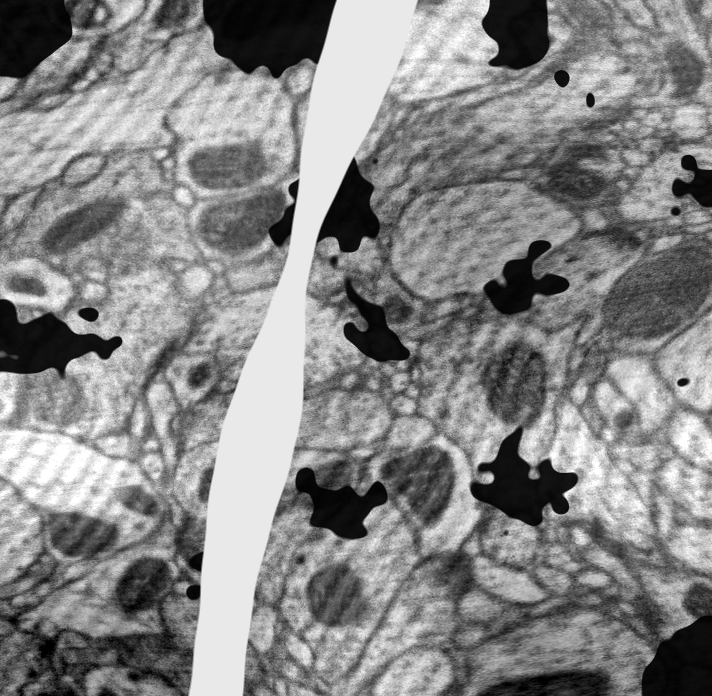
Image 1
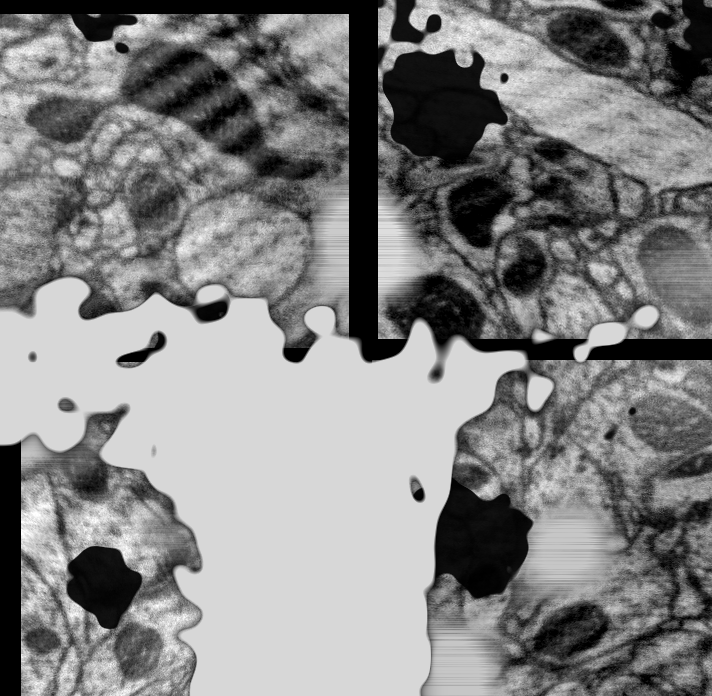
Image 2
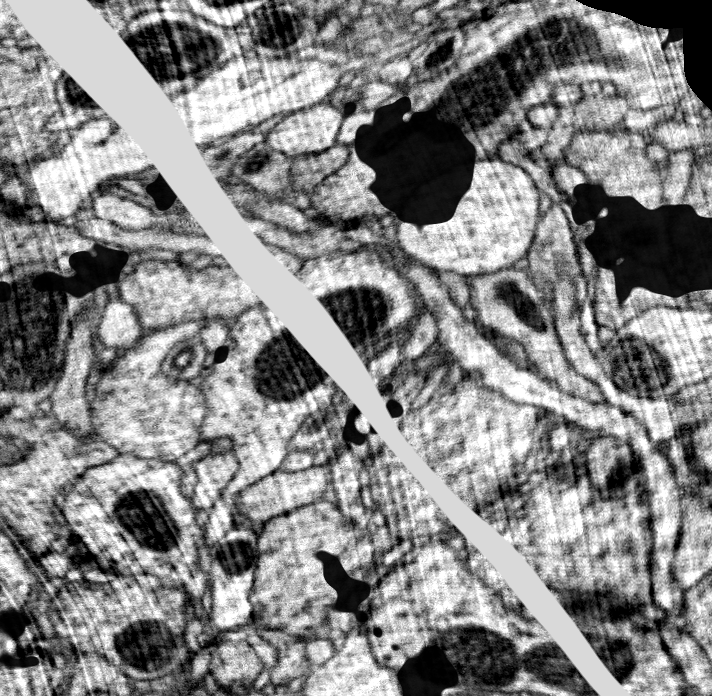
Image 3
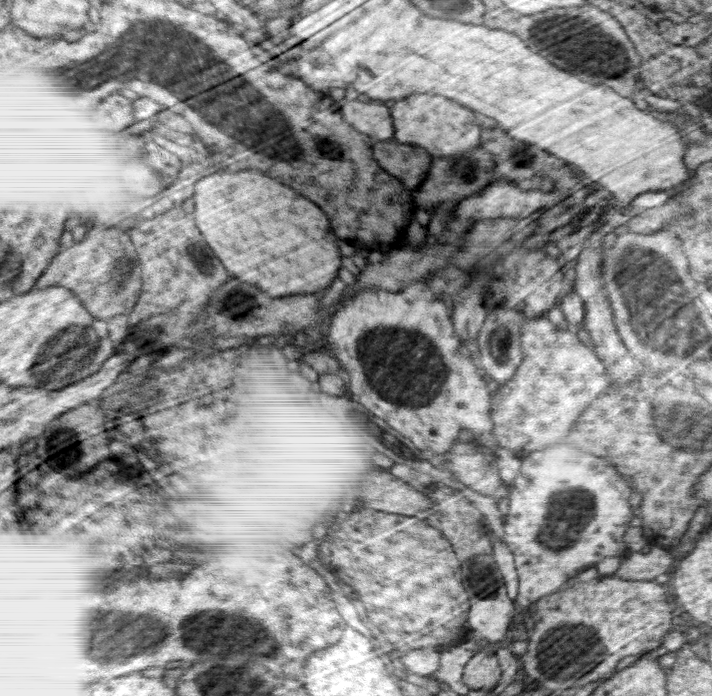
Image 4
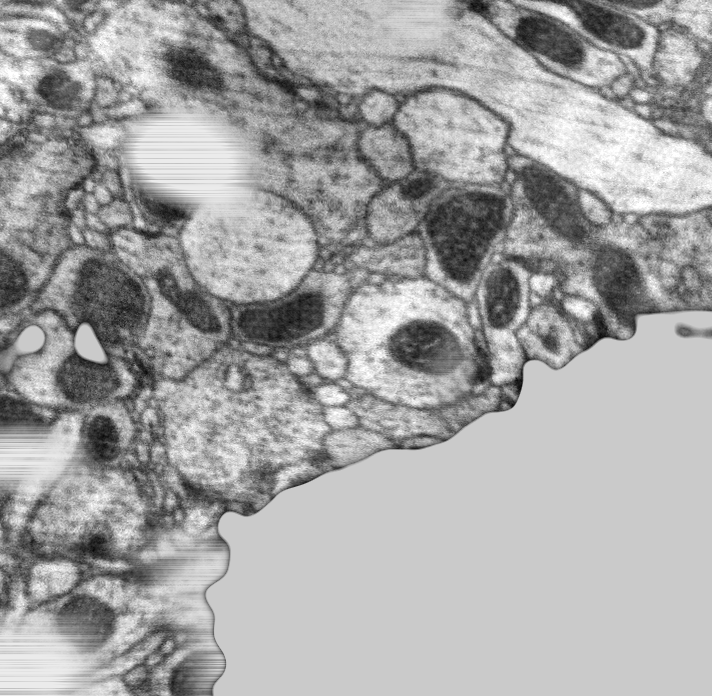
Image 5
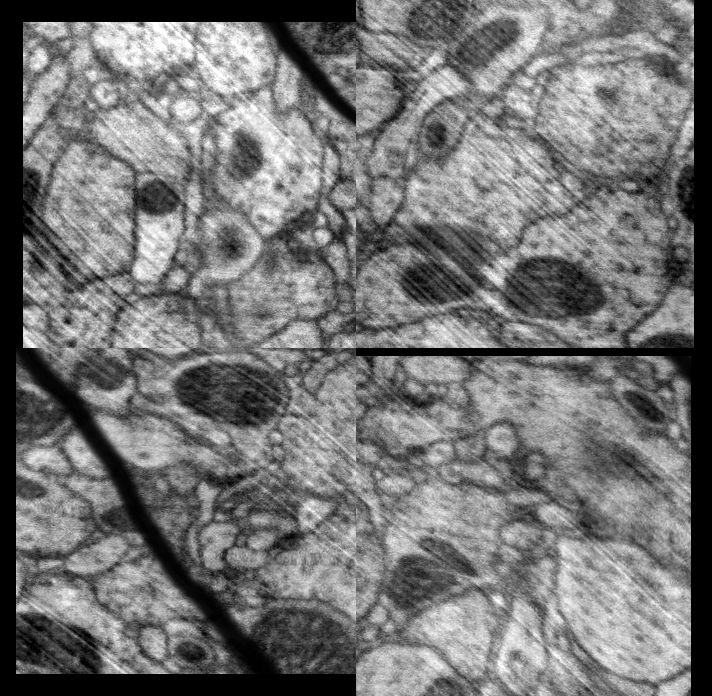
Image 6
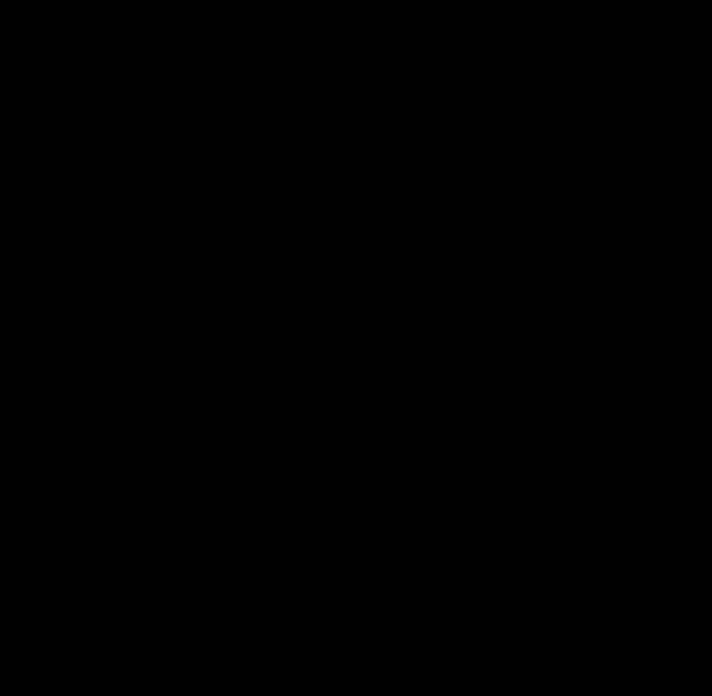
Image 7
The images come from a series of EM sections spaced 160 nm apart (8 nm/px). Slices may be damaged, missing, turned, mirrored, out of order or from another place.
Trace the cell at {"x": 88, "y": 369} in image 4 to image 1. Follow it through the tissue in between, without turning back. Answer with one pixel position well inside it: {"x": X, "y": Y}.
{"x": 703, "y": 360}

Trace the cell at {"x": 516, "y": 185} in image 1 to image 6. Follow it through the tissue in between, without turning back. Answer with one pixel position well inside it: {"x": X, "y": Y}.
{"x": 631, "y": 619}

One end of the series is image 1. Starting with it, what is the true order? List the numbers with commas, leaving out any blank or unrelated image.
1, 5, 2, 4, 3, 6

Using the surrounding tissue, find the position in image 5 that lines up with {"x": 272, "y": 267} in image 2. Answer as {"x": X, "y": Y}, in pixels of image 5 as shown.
{"x": 284, "y": 272}

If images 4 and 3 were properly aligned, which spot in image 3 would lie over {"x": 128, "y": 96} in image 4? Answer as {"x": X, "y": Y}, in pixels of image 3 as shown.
{"x": 596, "y": 88}

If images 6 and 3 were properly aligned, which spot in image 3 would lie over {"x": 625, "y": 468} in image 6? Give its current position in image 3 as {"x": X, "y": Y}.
{"x": 455, "y": 114}

